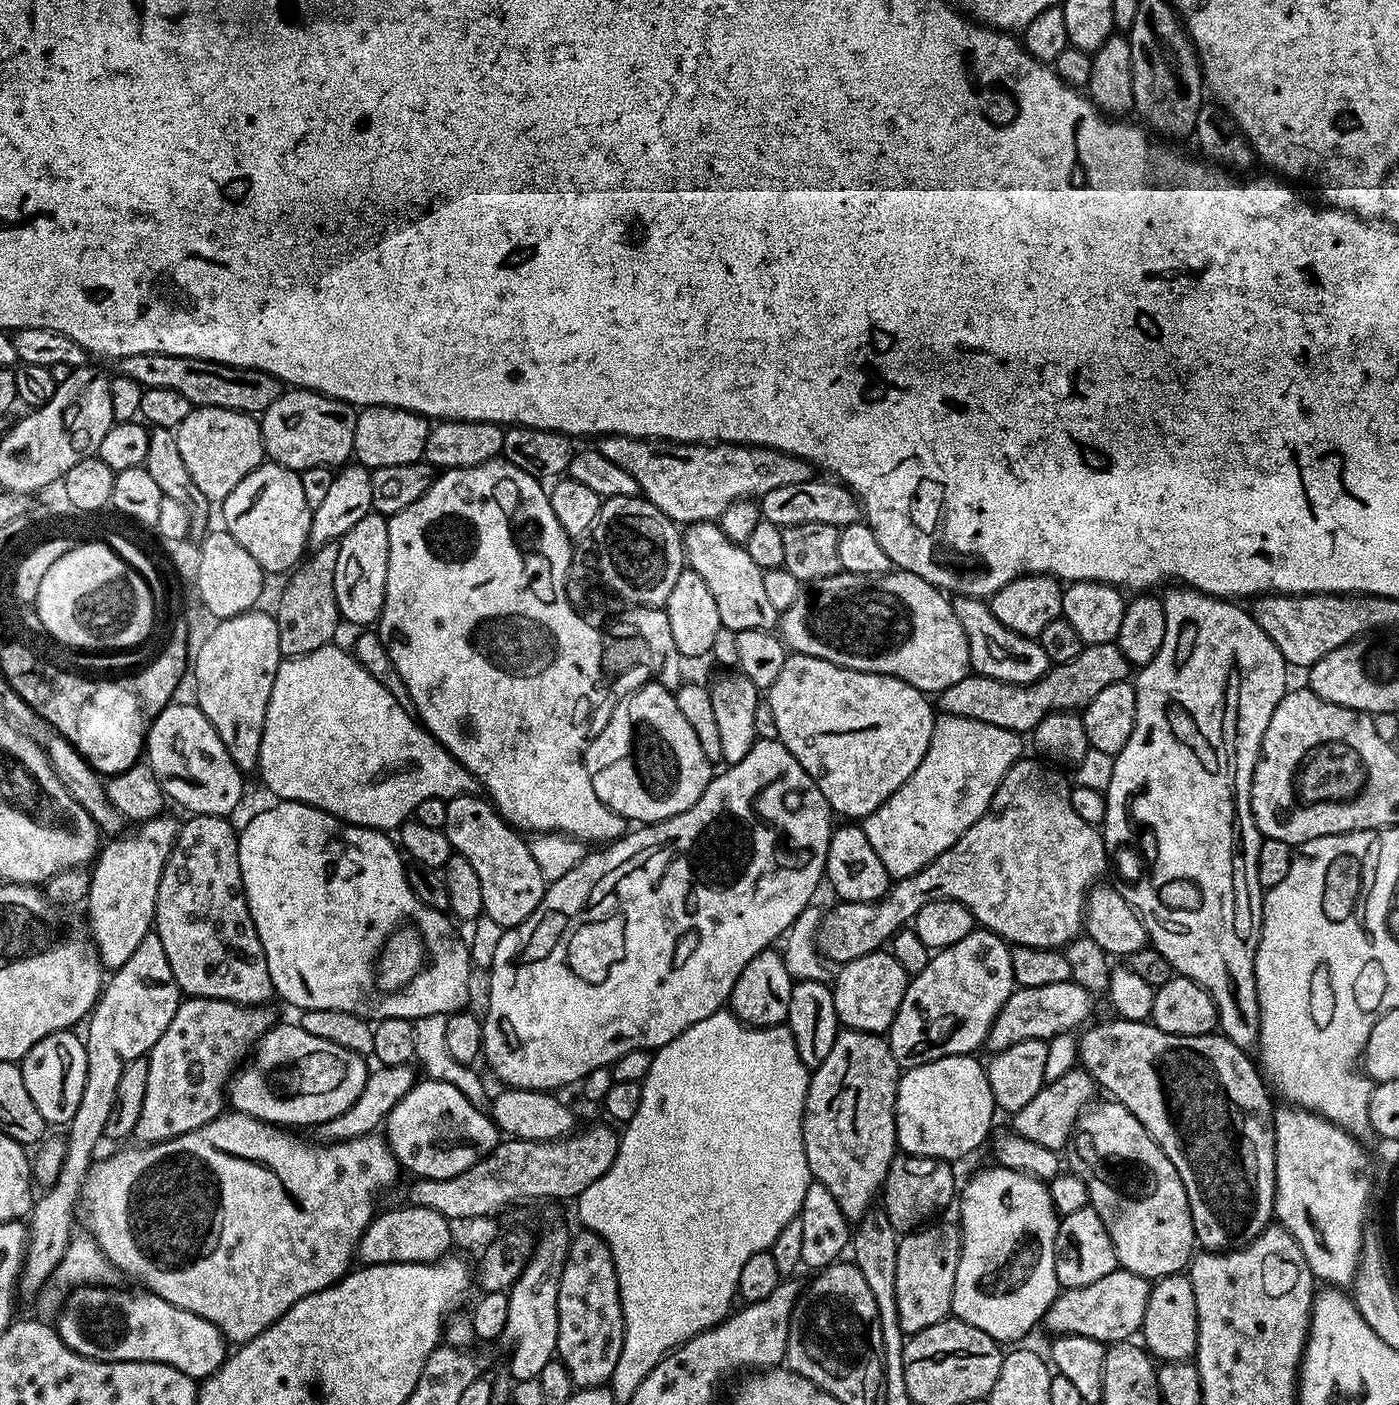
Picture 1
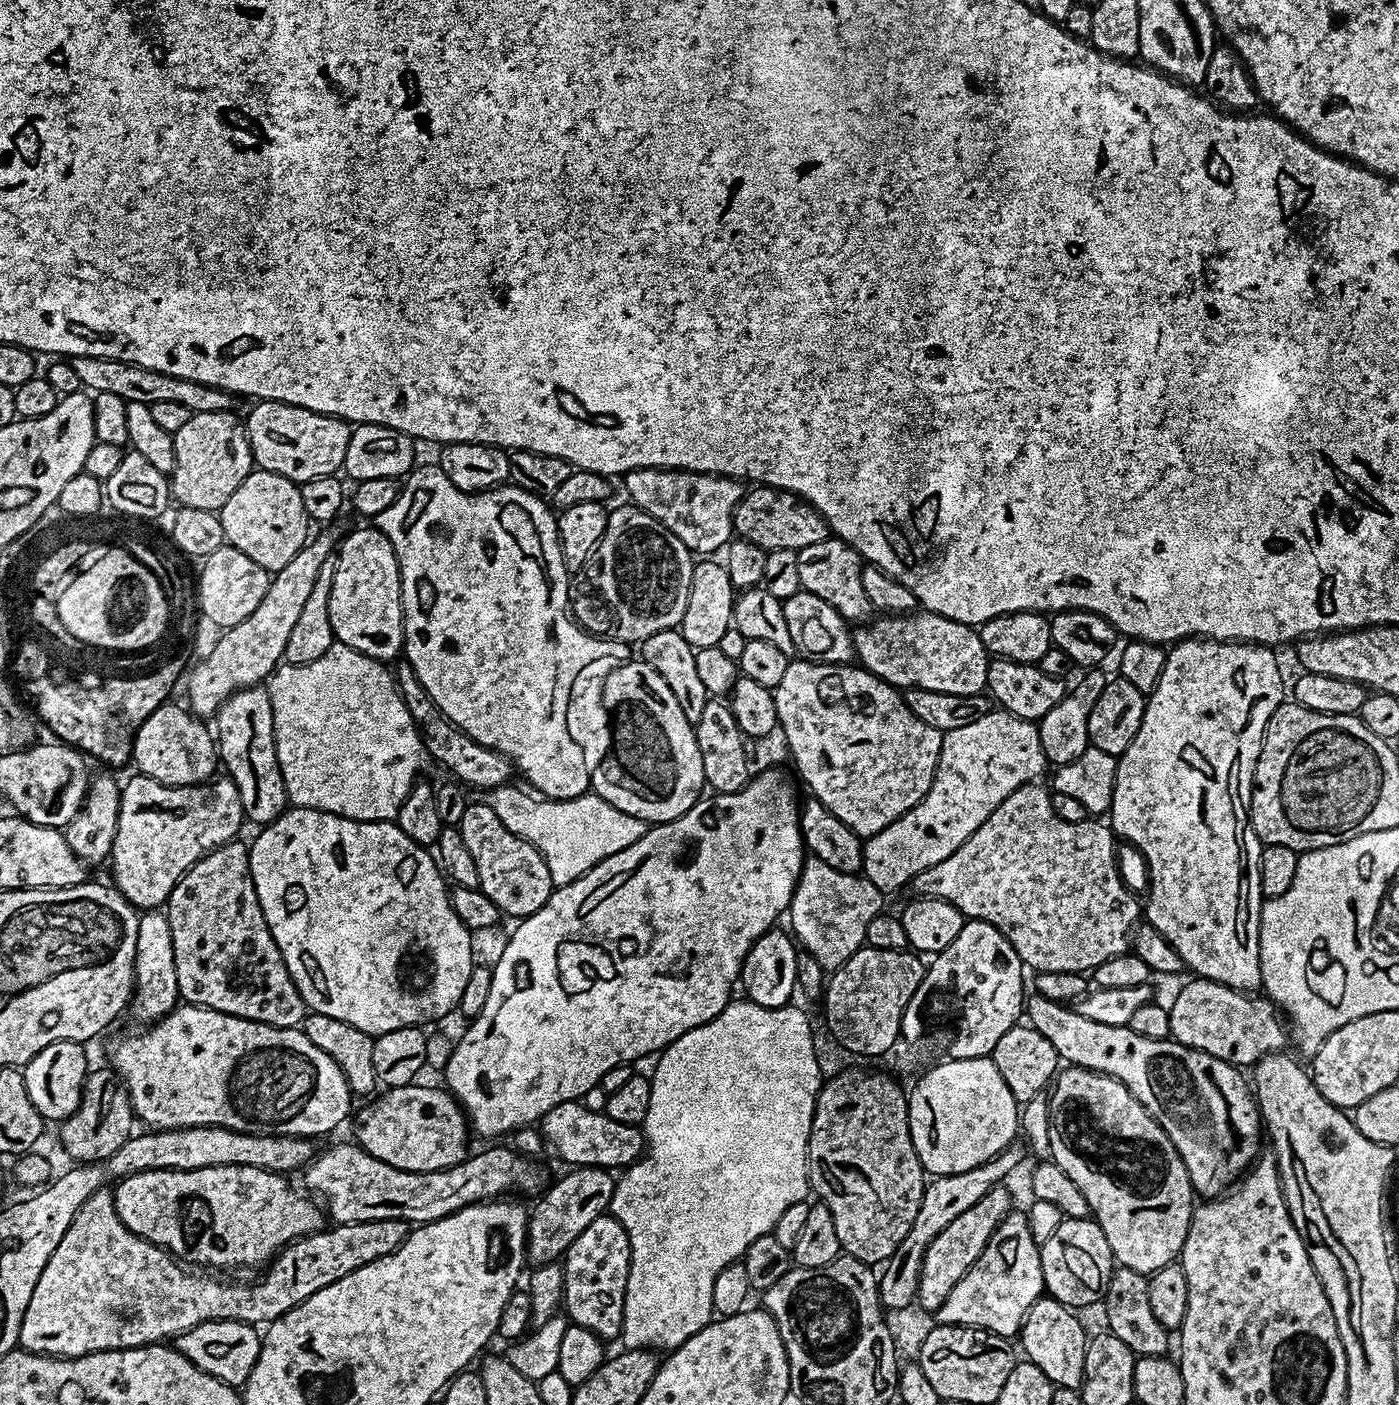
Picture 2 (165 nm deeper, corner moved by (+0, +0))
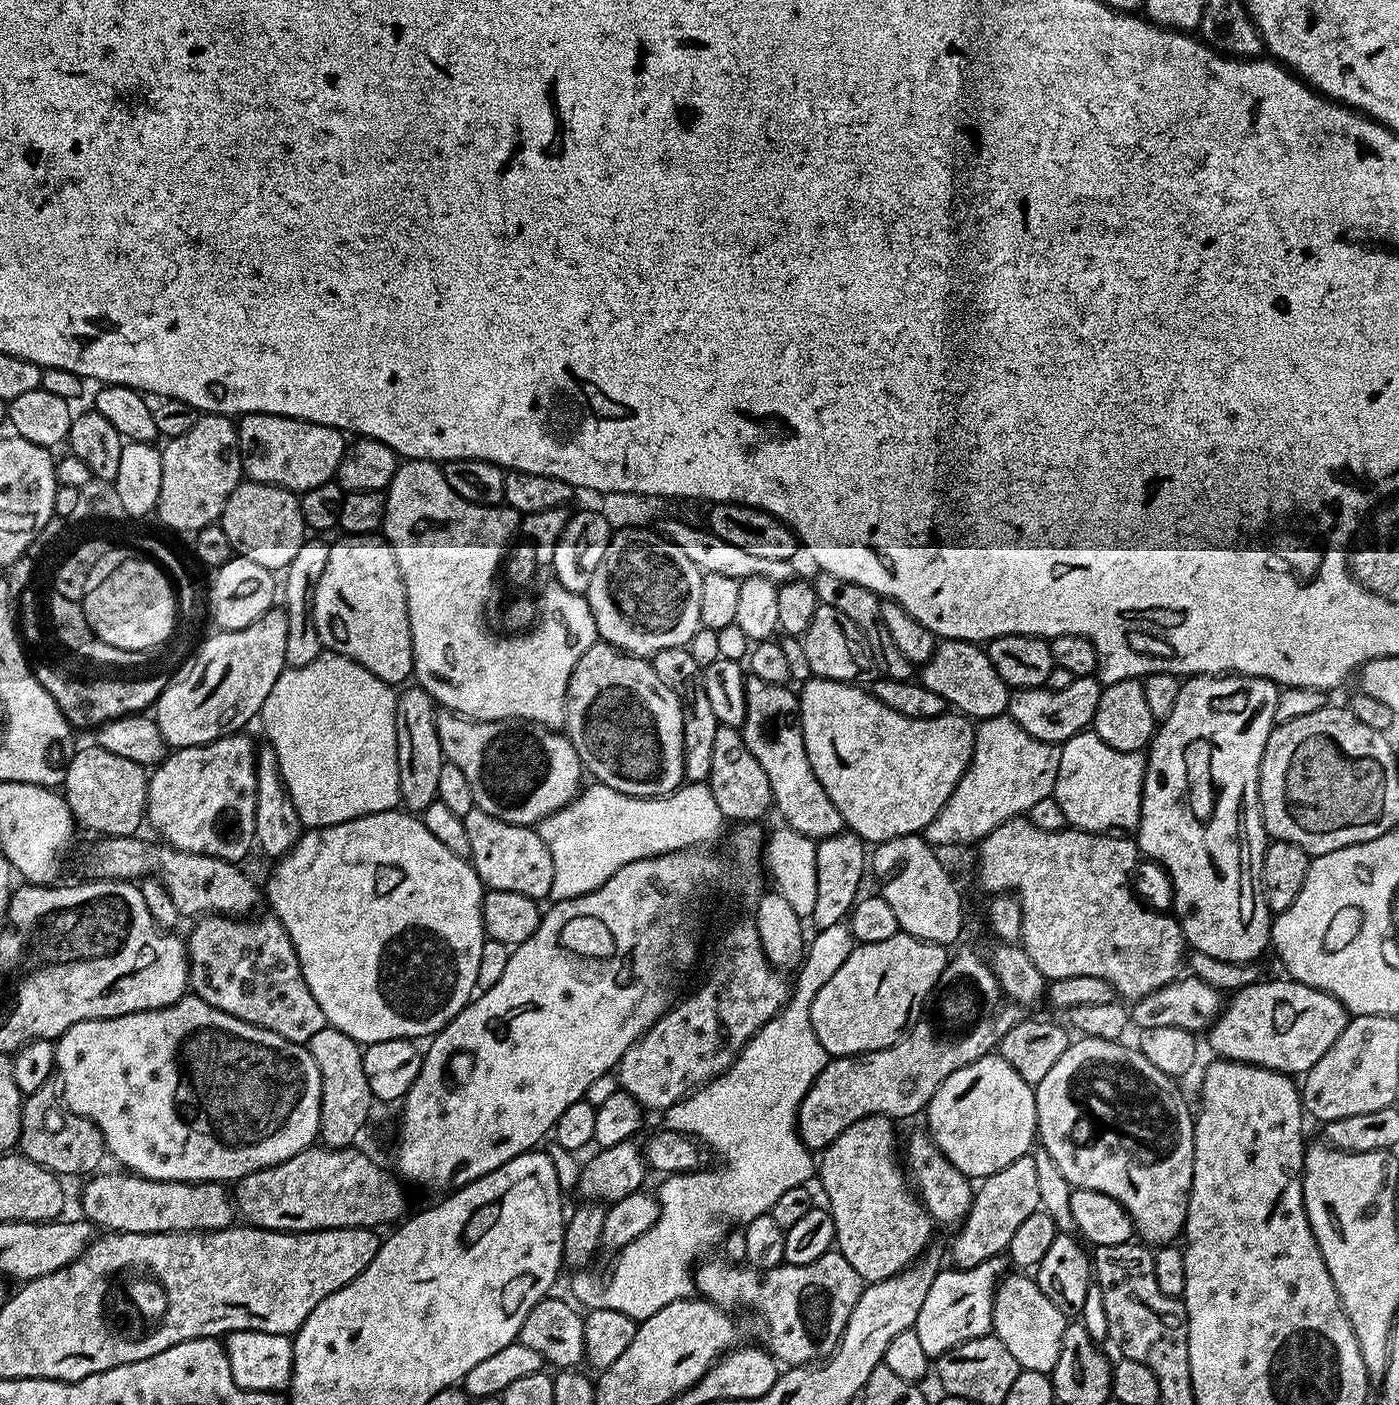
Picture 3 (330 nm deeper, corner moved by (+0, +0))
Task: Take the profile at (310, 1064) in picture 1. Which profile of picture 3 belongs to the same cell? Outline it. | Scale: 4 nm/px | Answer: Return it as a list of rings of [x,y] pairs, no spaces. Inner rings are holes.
[[[185,994],[176,1004],[165,1008],[151,1008],[149,1012],[131,1012],[114,1020],[87,1020],[70,1026],[55,1041],[58,1080],[64,1083],[62,1100],[67,1111],[87,1116],[98,1126],[109,1157],[112,1156],[129,1173],[145,1180],[187,1180],[189,1182],[235,1182],[246,1174],[281,1164],[286,1158],[294,1158],[304,1148],[313,1147],[320,1135],[320,1095],[322,1082],[318,1066],[307,1047],[295,1044],[278,1034],[253,1024],[242,1022],[198,998]]]

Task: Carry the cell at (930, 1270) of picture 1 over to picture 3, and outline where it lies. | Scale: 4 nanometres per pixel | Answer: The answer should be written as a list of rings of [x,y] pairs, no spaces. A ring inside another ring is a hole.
[[[1030,1154],[1016,1159],[996,1174],[985,1177],[975,1189],[971,1210],[964,1217],[963,1226],[958,1230],[961,1231],[952,1242],[950,1254],[955,1262],[953,1265],[966,1270],[990,1257],[1001,1255],[1018,1230],[1019,1223],[1039,1211],[1040,1200],[1038,1172]]]

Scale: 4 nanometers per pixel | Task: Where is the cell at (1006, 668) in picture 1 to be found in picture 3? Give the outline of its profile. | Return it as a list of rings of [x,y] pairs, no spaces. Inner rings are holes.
[[[1095,675],[1077,676],[1070,686],[1063,690],[1050,690],[1043,688],[1017,688],[1008,697],[1008,711],[1006,715],[1030,738],[1038,738],[1042,742],[1051,744],[1064,744],[1078,733],[1085,731],[1094,718],[1094,710],[1098,710],[1098,698],[1102,685]]]

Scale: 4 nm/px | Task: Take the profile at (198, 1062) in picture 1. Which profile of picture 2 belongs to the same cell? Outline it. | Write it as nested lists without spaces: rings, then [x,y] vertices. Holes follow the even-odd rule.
[[[108,1186],[99,1188],[94,1194],[90,1194],[90,1198],[86,1202],[82,1202],[82,1210],[78,1210],[78,1214],[74,1214],[74,1222],[70,1222],[70,1230],[66,1230],[66,1234],[62,1234],[62,1242],[58,1242],[54,1254],[50,1254],[50,1262],[46,1262],[46,1270],[42,1270],[42,1278],[38,1278],[38,1286],[34,1286],[34,1294],[30,1294],[30,1306],[26,1306],[26,1314],[22,1318],[22,1326],[20,1327],[19,1347],[23,1351],[37,1352],[43,1356],[62,1356],[67,1358],[69,1356],[84,1356],[87,1352],[109,1352],[110,1350],[120,1350],[121,1348],[137,1348],[143,1344],[168,1342],[180,1336],[186,1330],[211,1320],[240,1320],[244,1324],[264,1326],[271,1321],[277,1320],[279,1316],[286,1314],[292,1308],[299,1306],[303,1300],[310,1298],[310,1294],[318,1294],[318,1290],[322,1290],[322,1286],[330,1286],[330,1282],[338,1282],[342,1278],[346,1278],[346,1274],[358,1270],[358,1266],[366,1266],[370,1262],[374,1262],[378,1258],[398,1250],[398,1246],[408,1237],[410,1231],[410,1225],[406,1220],[371,1220],[370,1222],[358,1222],[357,1224],[336,1224],[332,1226],[332,1229],[330,1228],[313,1232],[311,1236],[303,1236],[300,1240],[294,1241],[293,1244],[287,1244],[285,1248],[280,1249],[271,1263],[263,1269],[263,1272],[265,1272],[261,1280],[256,1280],[253,1284],[231,1284],[230,1281],[224,1280],[220,1284],[219,1278],[216,1277],[219,1275],[204,1274],[208,1276],[199,1276],[196,1273],[199,1271],[189,1270],[171,1252],[159,1248],[156,1244],[151,1244],[151,1242],[144,1240],[140,1236],[134,1235],[120,1221],[120,1215],[116,1213],[113,1189]]]

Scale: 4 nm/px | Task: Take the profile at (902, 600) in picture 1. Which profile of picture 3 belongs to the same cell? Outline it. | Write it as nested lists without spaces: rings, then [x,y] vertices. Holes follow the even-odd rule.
[[[940,640],[919,669],[918,680],[941,696],[945,705],[973,721],[989,720],[1008,711],[1008,684],[998,678],[998,670],[994,670],[987,651],[980,644],[971,644],[969,640]]]

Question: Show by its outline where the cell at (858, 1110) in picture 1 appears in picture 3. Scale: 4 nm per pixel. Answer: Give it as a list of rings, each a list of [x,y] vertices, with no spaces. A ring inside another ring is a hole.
[[[867,1116],[854,1126],[846,1126],[830,1146],[818,1156],[818,1180],[824,1187],[826,1207],[832,1213],[836,1238],[835,1247],[858,1270],[868,1284],[890,1278],[908,1267],[933,1239],[934,1221],[921,1204],[902,1163],[901,1153],[896,1152],[896,1128],[887,1116]]]

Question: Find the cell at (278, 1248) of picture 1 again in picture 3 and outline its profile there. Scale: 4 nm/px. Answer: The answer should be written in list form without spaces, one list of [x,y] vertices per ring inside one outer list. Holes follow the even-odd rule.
[[[120,1172],[93,1175],[80,1196],[83,1215],[97,1229],[114,1232],[220,1232],[233,1227],[234,1200],[223,1183],[145,1180],[142,1176]]]

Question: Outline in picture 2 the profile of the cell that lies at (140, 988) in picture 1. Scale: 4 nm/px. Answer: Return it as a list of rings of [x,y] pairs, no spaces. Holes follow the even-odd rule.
[[[144,910],[139,913],[138,946],[134,954],[136,983],[130,1001],[130,1013],[136,1020],[155,1022],[167,1016],[180,1000],[178,974],[174,974],[174,938],[170,938],[170,922],[164,910]]]

